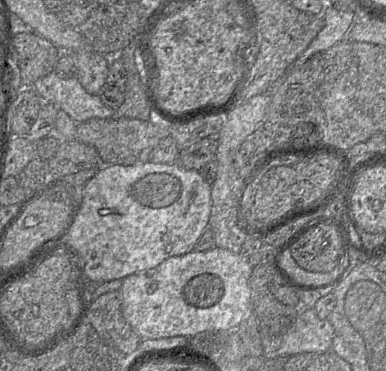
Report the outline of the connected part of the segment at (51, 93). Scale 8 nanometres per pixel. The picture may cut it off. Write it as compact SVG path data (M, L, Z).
M54 70L33 83L33 88L44 103L52 103L58 110L63 110L75 123L83 123L92 118L108 119L115 111L102 103L98 95L88 93L77 77L61 78Z

